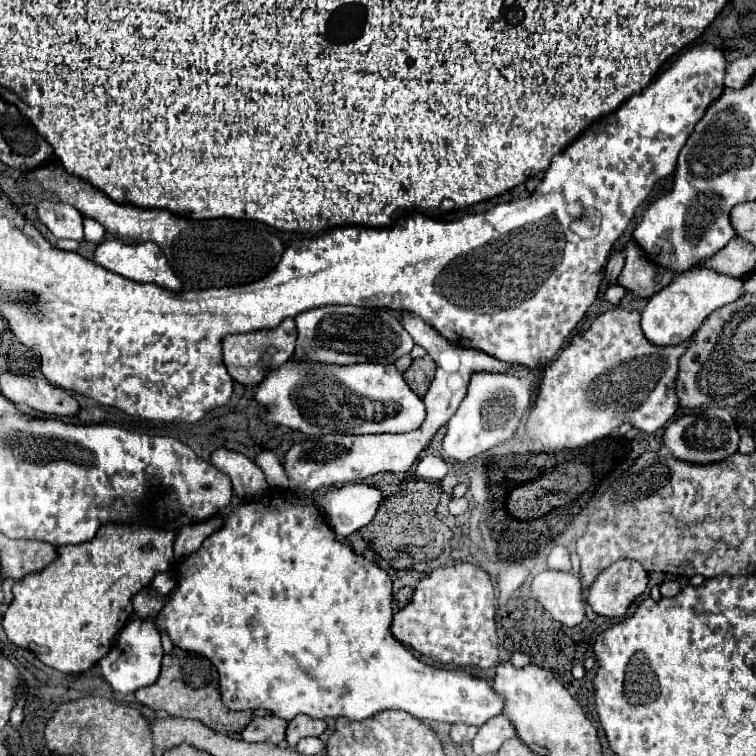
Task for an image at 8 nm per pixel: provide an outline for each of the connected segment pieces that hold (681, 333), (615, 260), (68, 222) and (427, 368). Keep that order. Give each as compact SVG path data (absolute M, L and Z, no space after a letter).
M697 267L693 271L685 271L649 299L641 313L641 329L645 337L655 345L679 345L687 341L715 309L737 301L741 285L741 279L721 275L713 269Z
M623 249L615 251L615 253L609 257L609 261L607 261L607 265L605 265L605 279L607 279L607 283L615 283L615 281L617 281L619 273L621 273L621 269L623 269L623 263L625 263L625 251L623 251Z
M37 201L35 211L39 221L57 237L57 239L83 239L83 217L81 213L61 201Z
M425 355L425 357L421 357L421 359L413 359L411 367L403 373L407 385L409 385L409 387L413 389L413 393L417 393L419 397L423 397L423 395L427 393L433 375L435 375L435 361L433 361L429 355Z

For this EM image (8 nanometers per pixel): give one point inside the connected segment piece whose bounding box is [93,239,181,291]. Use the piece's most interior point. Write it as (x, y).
(142, 262)

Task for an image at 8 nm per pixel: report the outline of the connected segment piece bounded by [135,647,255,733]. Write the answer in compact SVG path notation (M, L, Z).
M173 647L173 651L163 657L159 679L153 685L135 691L135 697L139 703L155 711L165 711L173 717L197 719L203 725L211 727L213 731L221 731L221 733L241 733L249 725L249 721L255 717L253 711L227 709L219 697L219 677L217 677L215 665L203 655L189 653L177 647Z

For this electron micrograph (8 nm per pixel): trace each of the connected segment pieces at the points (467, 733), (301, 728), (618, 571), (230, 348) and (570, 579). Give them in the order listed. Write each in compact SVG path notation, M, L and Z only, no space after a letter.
M455 723L449 731L449 737L453 743L471 743L477 733L477 727L469 727L465 723Z
M297 715L289 721L287 727L287 743L289 747L295 747L299 739L309 737L309 735L321 735L327 729L327 723L323 719L315 719L309 715Z
M617 561L587 589L587 603L597 615L625 617L629 605L645 593L649 577L635 561Z
M293 319L281 321L279 327L275 329L261 329L261 331L251 331L251 333L235 333L227 335L223 339L223 359L227 365L229 375L243 385L259 385L261 377L265 377L267 367L265 365L281 365L285 363L293 351L295 351L295 339L297 339L297 327Z
M543 571L531 583L531 595L551 613L551 617L567 627L575 627L585 619L585 601L581 581L573 573Z

